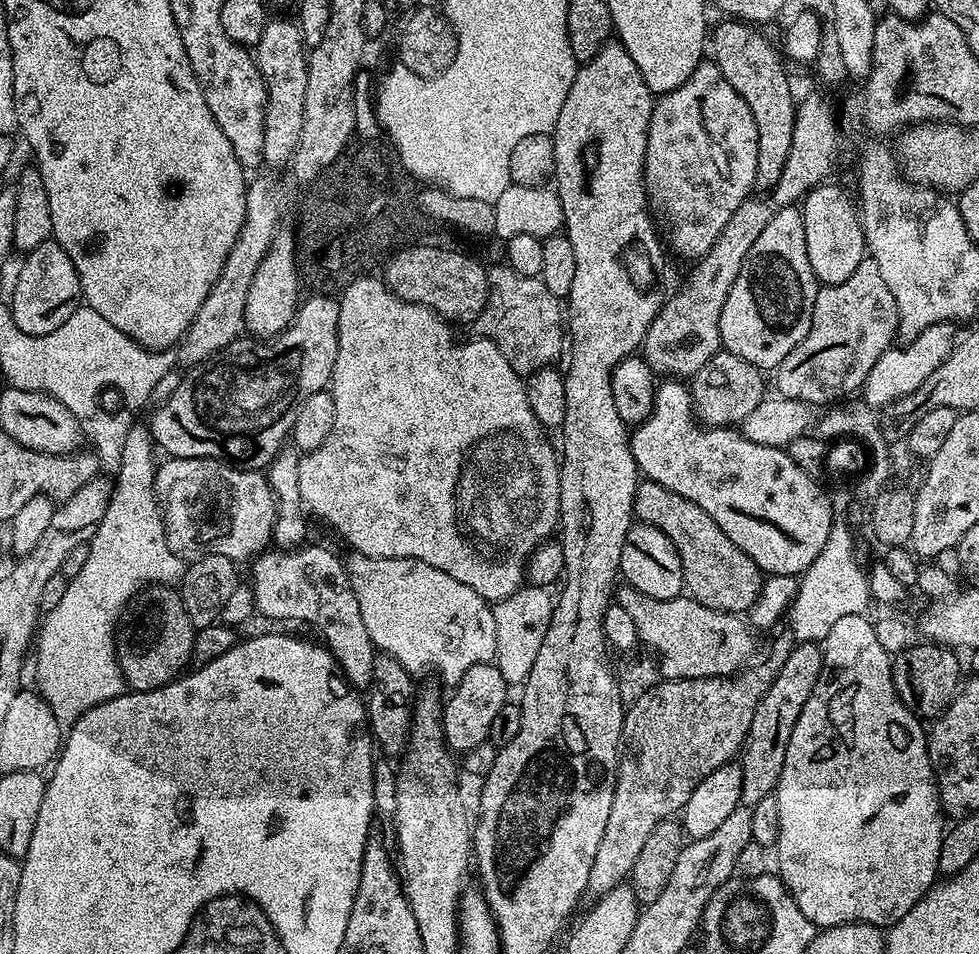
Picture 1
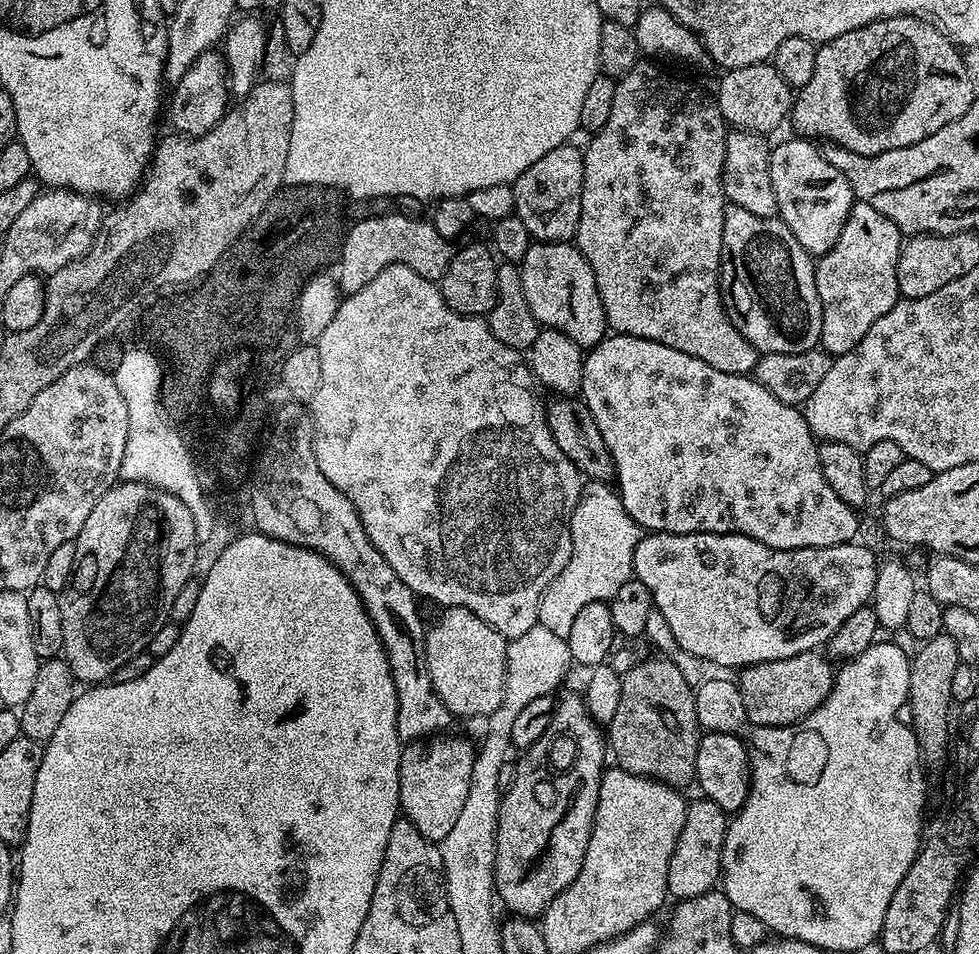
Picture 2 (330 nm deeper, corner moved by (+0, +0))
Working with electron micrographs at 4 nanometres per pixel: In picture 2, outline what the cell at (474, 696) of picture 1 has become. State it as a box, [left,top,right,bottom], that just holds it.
[400,734,477,842]

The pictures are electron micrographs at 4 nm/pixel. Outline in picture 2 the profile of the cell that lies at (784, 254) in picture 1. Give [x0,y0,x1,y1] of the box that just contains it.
[719,204,822,354]

